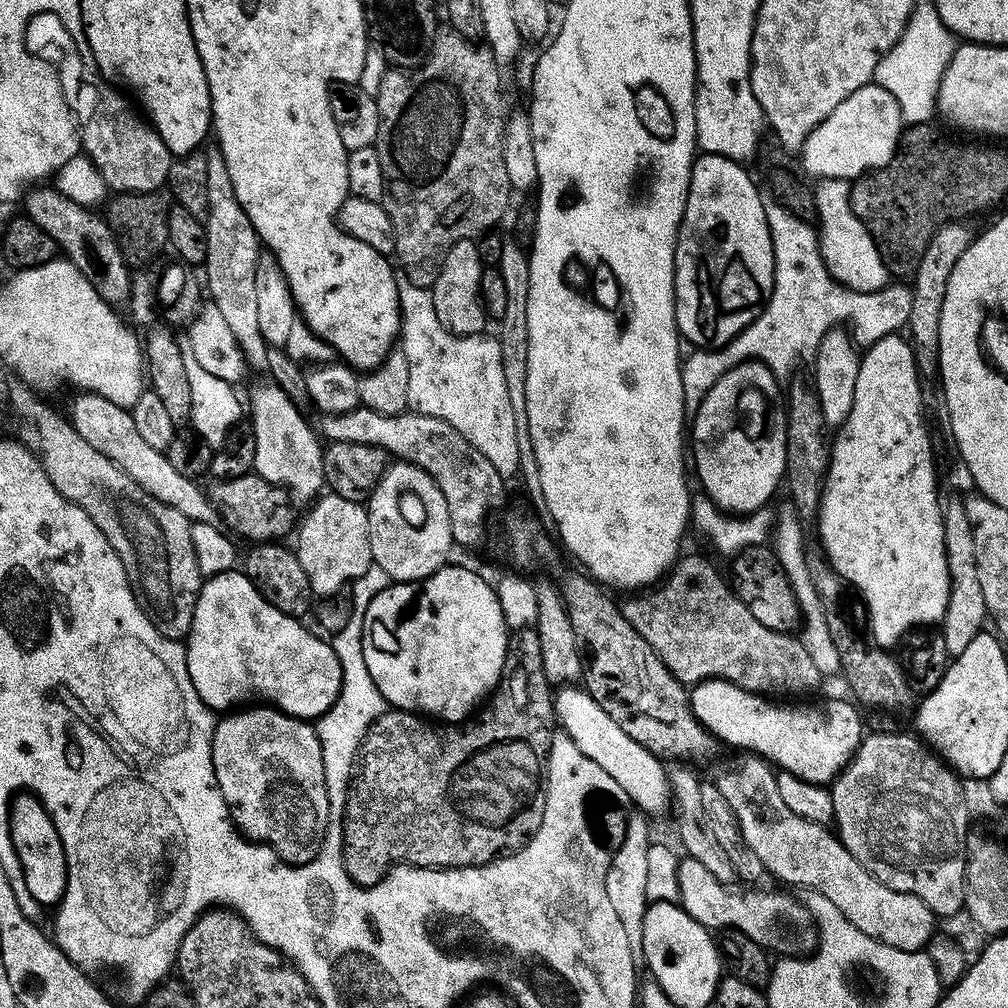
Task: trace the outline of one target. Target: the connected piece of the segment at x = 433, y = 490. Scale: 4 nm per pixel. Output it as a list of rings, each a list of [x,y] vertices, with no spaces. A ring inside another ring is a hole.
[[[407,462],[393,463],[367,497],[366,507],[372,563],[386,570],[389,581],[419,582],[449,563],[448,555],[454,549],[450,510],[426,470]]]

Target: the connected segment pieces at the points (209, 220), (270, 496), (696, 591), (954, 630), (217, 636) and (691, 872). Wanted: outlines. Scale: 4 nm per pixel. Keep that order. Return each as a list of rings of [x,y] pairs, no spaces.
[[[219,147],[205,151],[207,158],[207,198],[204,201],[208,214],[204,216],[207,230],[207,257],[202,265],[206,270],[204,284],[212,302],[218,306],[227,325],[236,336],[251,369],[264,366],[270,345],[259,333],[257,319],[256,270],[262,253],[259,236],[253,230],[249,216],[242,210],[230,181],[230,174]]]
[[[255,474],[230,480],[213,479],[211,483],[212,485],[207,485],[206,495],[212,501],[212,507],[216,509],[219,519],[237,537],[246,536],[252,540],[250,542],[276,542],[284,538],[280,536],[286,535],[291,528],[293,531],[292,508],[288,505],[290,496],[285,489],[266,482]]]
[[[681,555],[663,577],[662,583],[653,587],[648,594],[648,597],[644,597],[644,594],[629,595],[632,597],[622,604],[624,617],[642,638],[646,638],[646,642],[650,642],[674,678],[678,678],[685,686],[698,684],[701,680],[729,680],[739,688],[765,698],[804,698],[807,692],[814,691],[822,683],[818,666],[814,666],[814,658],[810,658],[803,639],[796,637],[795,640],[795,635],[762,626],[762,622],[758,622],[758,618],[746,610],[725,577],[724,580],[720,577],[710,561],[700,556]]]
[[[952,518],[945,519],[944,521],[944,528],[947,532],[945,548],[946,554],[948,555],[950,592],[949,605],[946,606],[945,616],[942,621],[942,628],[944,628],[942,629],[942,635],[948,655],[952,658],[962,654],[966,646],[968,646],[970,642],[973,641],[974,637],[982,631],[986,624],[986,617],[988,616],[986,598],[982,598],[982,582],[978,582],[978,566],[976,565],[976,559],[974,558],[972,530],[963,523],[960,524],[955,524],[955,522],[952,521]]]
[[[233,570],[223,572],[217,576],[207,577],[207,579],[201,583],[198,602],[194,606],[192,631],[189,632],[186,637],[188,682],[194,686],[194,690],[198,690],[198,698],[202,698],[202,702],[206,702],[206,706],[213,710],[221,710],[220,708],[228,707],[228,709],[231,709],[233,706],[247,705],[249,702],[267,702],[271,707],[279,708],[280,711],[286,713],[287,716],[297,716],[299,720],[309,722],[315,721],[323,712],[330,710],[330,706],[338,698],[340,687],[342,686],[342,666],[334,654],[331,643],[319,635],[316,635],[317,637],[311,636],[300,624],[303,623],[301,623],[297,617],[282,614],[277,608],[270,606],[270,602],[266,602],[266,598],[262,598],[260,591],[248,581],[248,577],[244,575],[243,571]]]
[[[689,858],[679,861],[677,880],[680,907],[706,929],[736,928],[746,934],[746,938],[758,942],[761,948],[772,954],[811,954],[818,947],[814,912],[807,907],[803,899],[795,900],[791,891],[735,892],[735,887],[718,882],[703,864]]]

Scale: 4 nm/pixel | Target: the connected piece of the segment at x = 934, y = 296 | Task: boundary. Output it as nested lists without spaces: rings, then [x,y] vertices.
[[[953,220],[951,224],[936,231],[934,238],[930,238],[910,280],[912,305],[906,332],[910,337],[912,353],[916,355],[916,368],[920,371],[921,381],[924,382],[935,381],[940,371],[940,319],[942,318],[942,302],[946,298],[946,282],[958,258],[966,254],[966,250],[978,235],[977,229],[972,229],[970,225],[971,223],[962,220]]]

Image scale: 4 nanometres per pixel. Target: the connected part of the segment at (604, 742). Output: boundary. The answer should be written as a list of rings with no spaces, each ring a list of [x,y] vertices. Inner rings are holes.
[[[580,686],[561,687],[554,696],[554,716],[578,750],[582,750],[586,758],[598,762],[598,766],[614,778],[617,789],[621,793],[624,791],[641,813],[669,811],[670,791],[665,765],[653,752],[634,742],[634,738],[630,738],[630,734],[626,734],[626,730],[622,730],[622,726],[618,726],[618,722],[594,702],[587,690]]]

